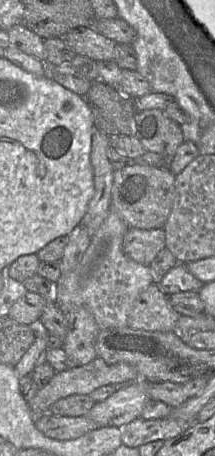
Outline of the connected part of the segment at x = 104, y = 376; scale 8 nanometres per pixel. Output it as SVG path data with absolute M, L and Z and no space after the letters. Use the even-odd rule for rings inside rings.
M96 357L88 364L56 372L51 381L38 389L35 396L28 402L32 412L36 415L47 413L50 406L57 400L72 394L89 395L95 389L104 385L125 385L139 380L138 372L134 367L125 363L108 364L102 358Z

